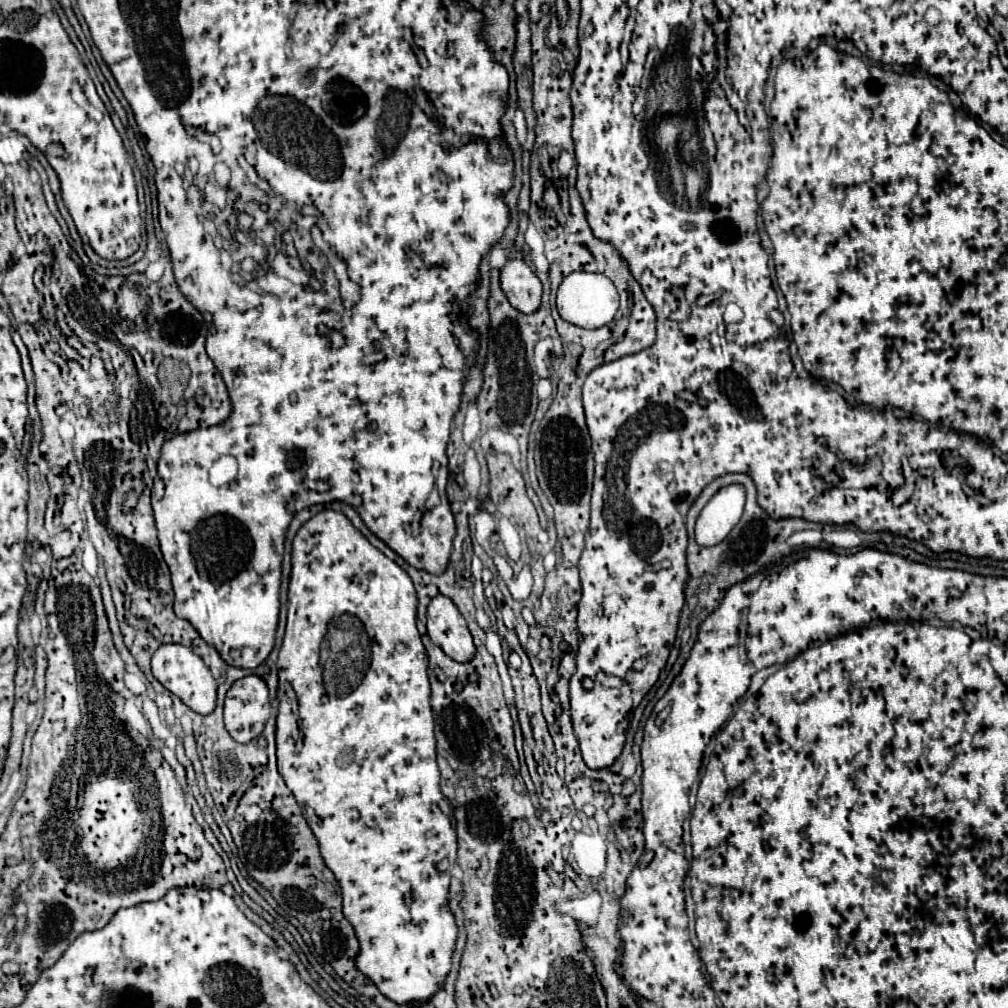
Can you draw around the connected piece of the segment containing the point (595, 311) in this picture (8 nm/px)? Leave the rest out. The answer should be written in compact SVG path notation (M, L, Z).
M574 272L558 288L556 296L558 312L566 322L572 322L582 328L598 328L602 324L608 324L614 320L616 308L618 308L618 292L614 284L600 276L600 274L588 274L588 272Z

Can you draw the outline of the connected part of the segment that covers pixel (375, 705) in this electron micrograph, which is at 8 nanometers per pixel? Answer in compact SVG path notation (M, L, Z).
M324 510L312 516L306 524L302 524L298 534L294 536L294 546L292 546L288 624L286 624L286 636L284 636L280 658L278 658L280 708L278 708L278 718L276 718L276 754L278 754L278 772L284 778L286 786L292 790L292 794L296 796L308 826L312 828L314 836L320 842L324 862L334 872L342 888L342 912L346 920L354 926L356 938L360 942L360 950L356 954L356 968L372 984L376 984L376 988L388 1000L396 1004L422 1006L442 988L452 968L452 954L456 946L458 926L456 926L454 914L446 908L448 892L450 892L450 870L456 866L456 822L454 822L450 802L446 804L440 792L440 770L438 770L436 760L434 720L432 720L432 708L430 708L428 656L426 656L426 648L422 646L420 632L416 628L416 608L418 608L418 596L416 596L410 576L394 560L390 560L378 548L374 548L352 526L352 522L344 514L334 512L334 510Z

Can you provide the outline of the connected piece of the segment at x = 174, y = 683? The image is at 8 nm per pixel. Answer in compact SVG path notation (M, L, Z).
M180 644L160 646L152 656L152 674L166 690L176 694L194 712L208 714L212 712L212 708L216 708L216 682L210 678L206 664L190 648Z

